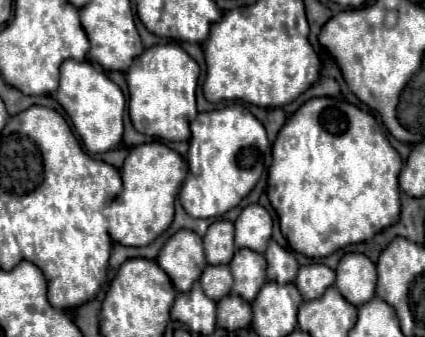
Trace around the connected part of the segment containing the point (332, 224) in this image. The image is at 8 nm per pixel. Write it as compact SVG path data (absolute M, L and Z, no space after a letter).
M331 97L303 103L283 125L273 143L273 163L269 167L267 187L267 197L279 215L281 233L289 241L289 247L307 257L321 259L347 245L369 241L379 231L397 223L401 209L397 177L401 167L401 155L391 147L371 113Z

